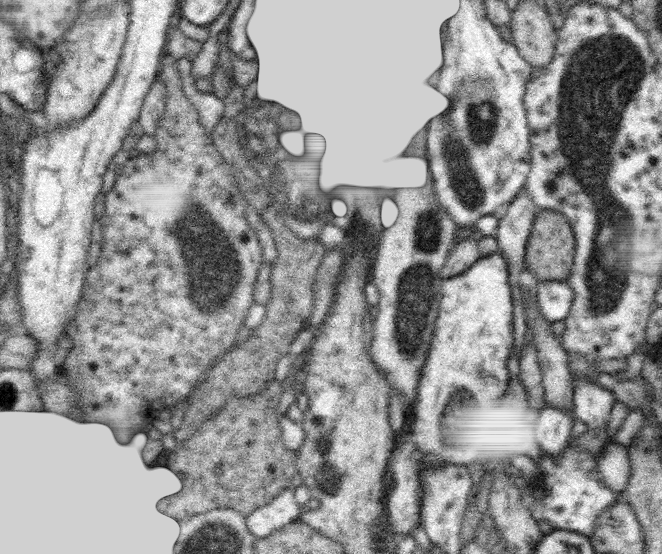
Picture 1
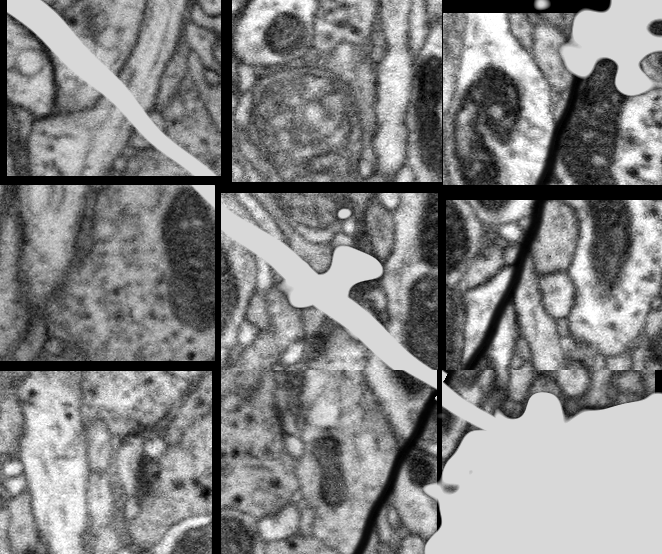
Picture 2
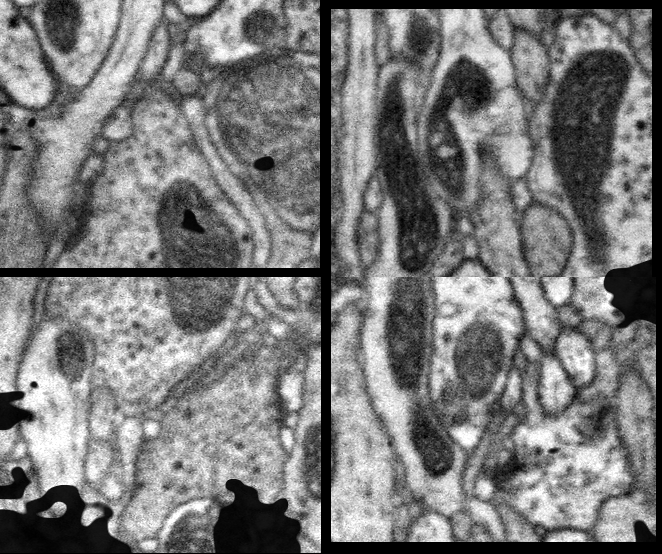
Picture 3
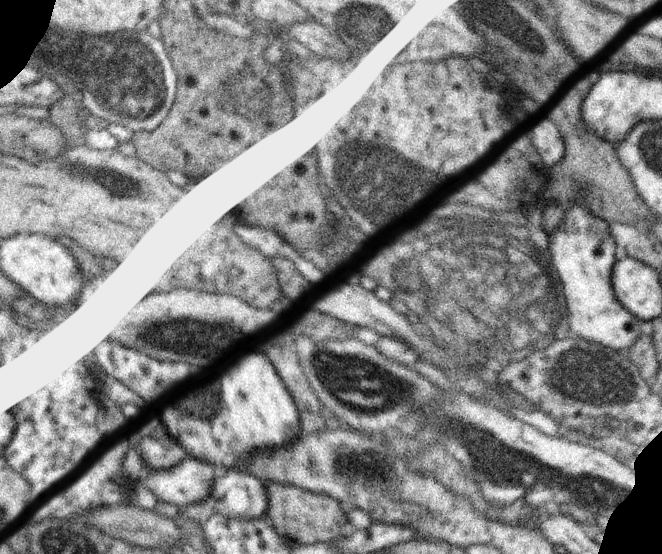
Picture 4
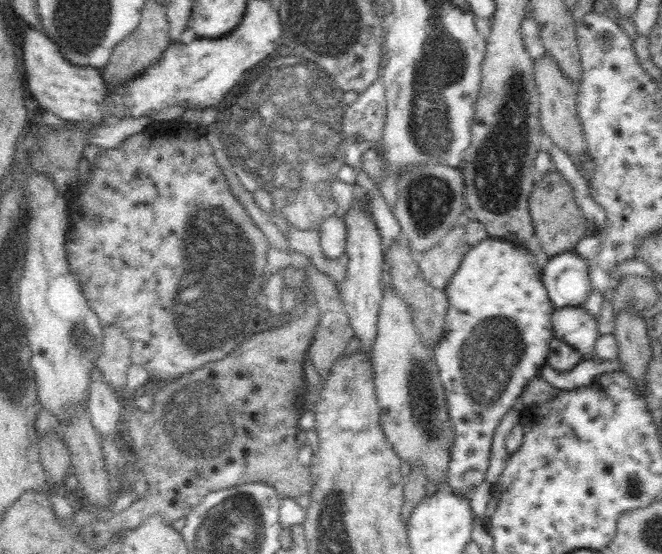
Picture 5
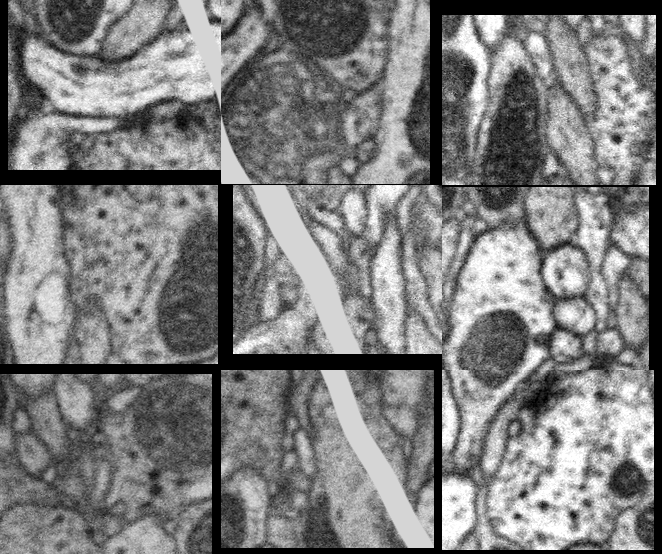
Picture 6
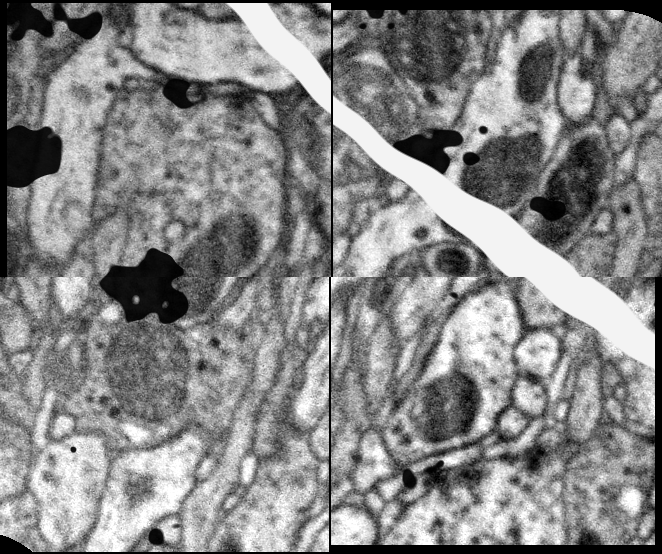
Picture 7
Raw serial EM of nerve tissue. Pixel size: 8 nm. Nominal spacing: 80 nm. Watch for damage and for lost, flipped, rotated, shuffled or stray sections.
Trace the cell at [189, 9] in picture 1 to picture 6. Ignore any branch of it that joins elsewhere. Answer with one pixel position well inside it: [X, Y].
[221, 4]

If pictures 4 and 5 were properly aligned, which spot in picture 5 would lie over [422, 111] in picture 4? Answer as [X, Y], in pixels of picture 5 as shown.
[128, 284]

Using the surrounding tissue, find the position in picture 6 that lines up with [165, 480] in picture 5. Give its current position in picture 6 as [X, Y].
[145, 489]

